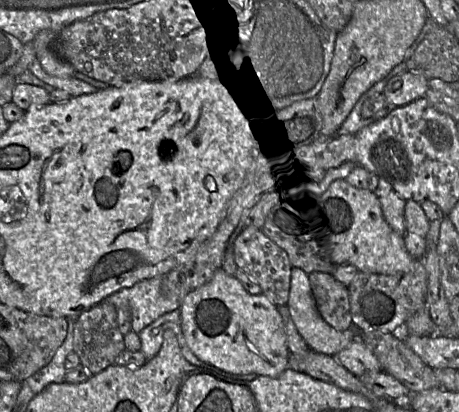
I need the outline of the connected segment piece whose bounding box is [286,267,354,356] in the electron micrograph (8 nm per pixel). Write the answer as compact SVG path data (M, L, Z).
M300 268L291 269L286 306L297 331L311 350L333 356L354 340L352 327L338 331L322 318L316 307L309 276Z

